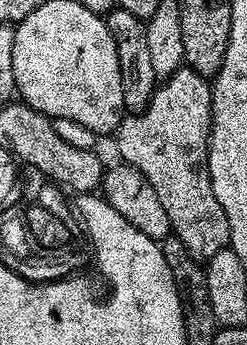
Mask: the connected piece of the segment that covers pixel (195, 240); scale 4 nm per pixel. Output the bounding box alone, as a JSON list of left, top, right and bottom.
[115,67,229,263]

